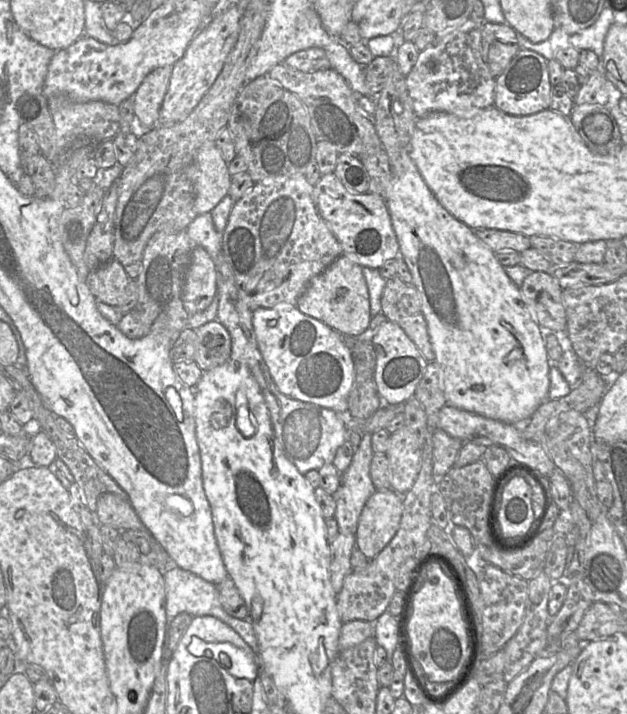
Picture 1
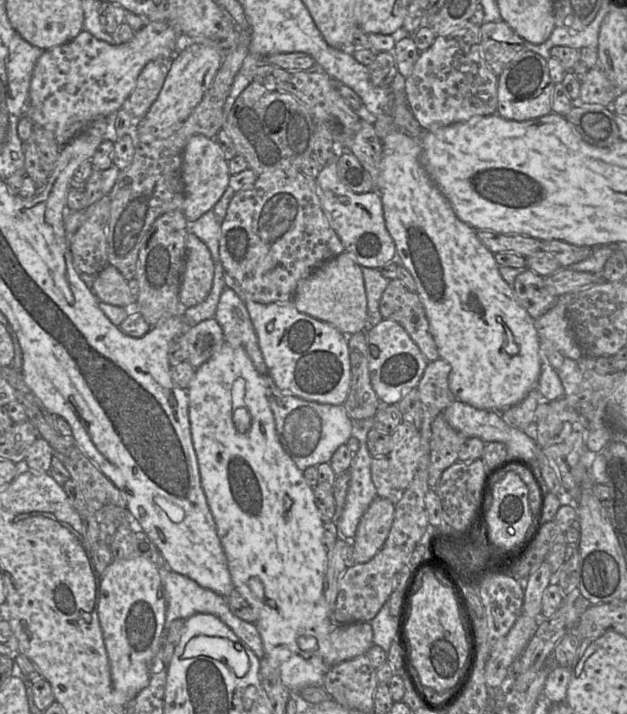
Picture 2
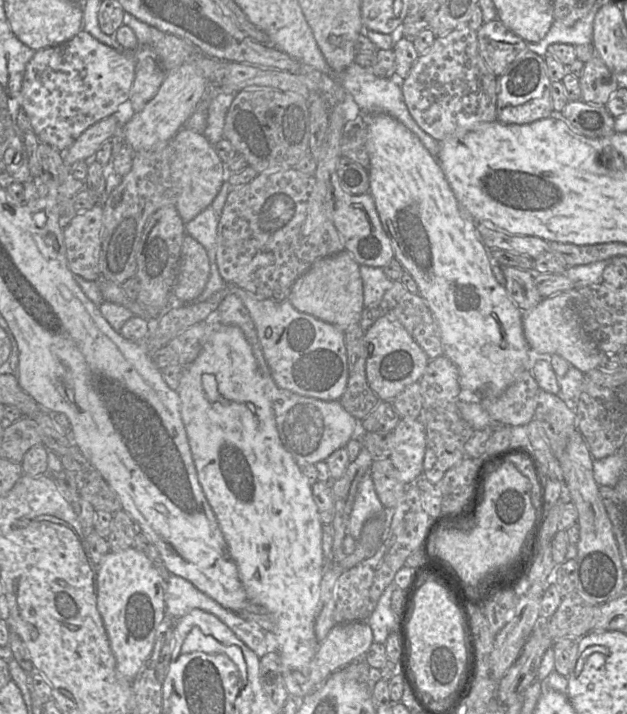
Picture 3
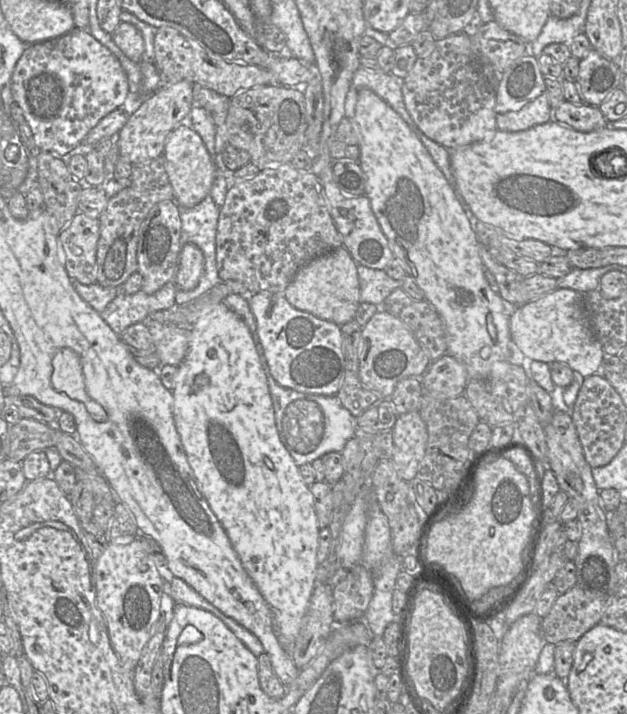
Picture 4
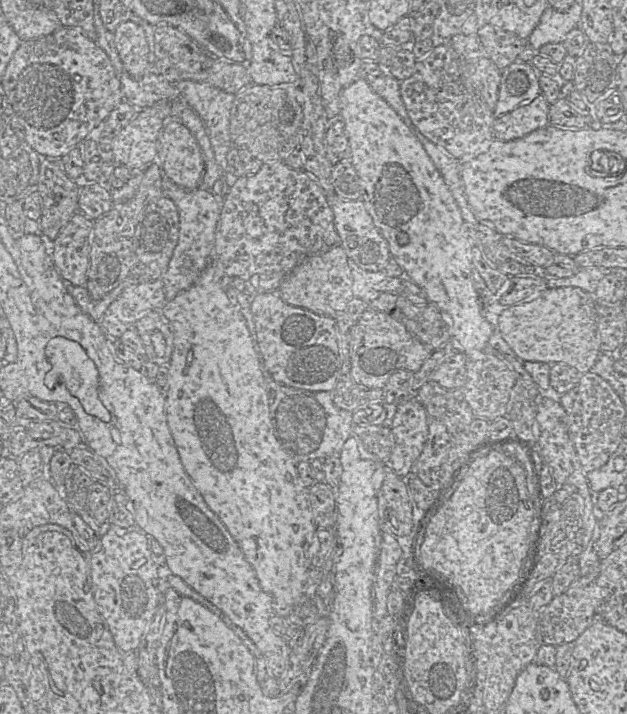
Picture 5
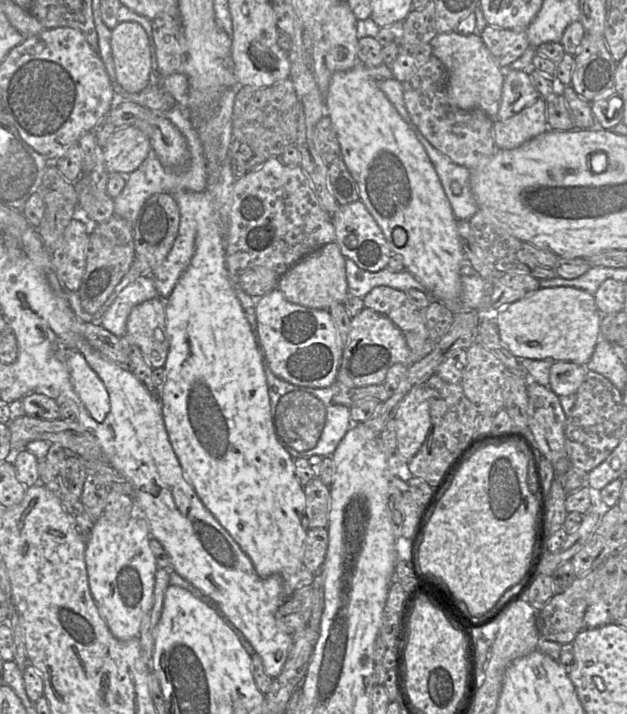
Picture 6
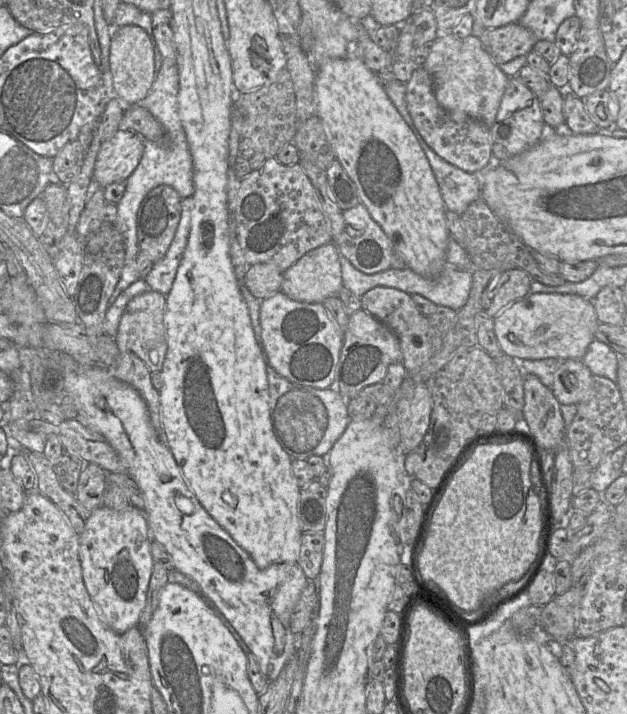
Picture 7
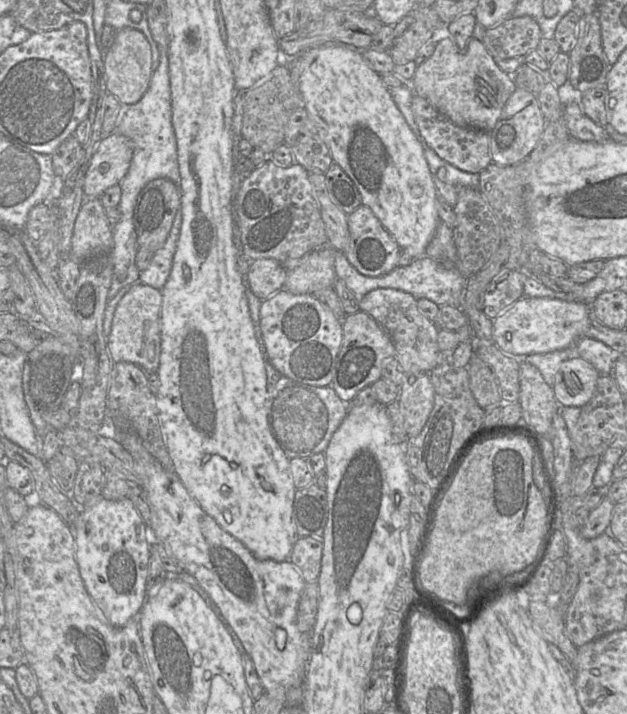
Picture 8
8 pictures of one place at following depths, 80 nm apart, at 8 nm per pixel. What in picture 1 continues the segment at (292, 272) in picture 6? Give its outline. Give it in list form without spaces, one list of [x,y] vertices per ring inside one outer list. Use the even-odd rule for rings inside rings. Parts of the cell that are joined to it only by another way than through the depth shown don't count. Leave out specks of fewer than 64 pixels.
[[[343,253],[321,274],[310,280],[299,296],[296,307],[303,314],[323,322],[342,336],[361,335],[368,329],[372,317],[362,266]]]

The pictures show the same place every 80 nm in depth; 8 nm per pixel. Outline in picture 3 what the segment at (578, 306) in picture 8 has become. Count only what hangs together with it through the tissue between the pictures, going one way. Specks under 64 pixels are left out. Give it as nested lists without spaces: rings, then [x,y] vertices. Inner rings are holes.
[[[574,291],[543,298],[535,307],[523,311],[524,336],[537,356],[557,354],[583,374],[596,369],[603,354],[583,330],[575,309]]]

